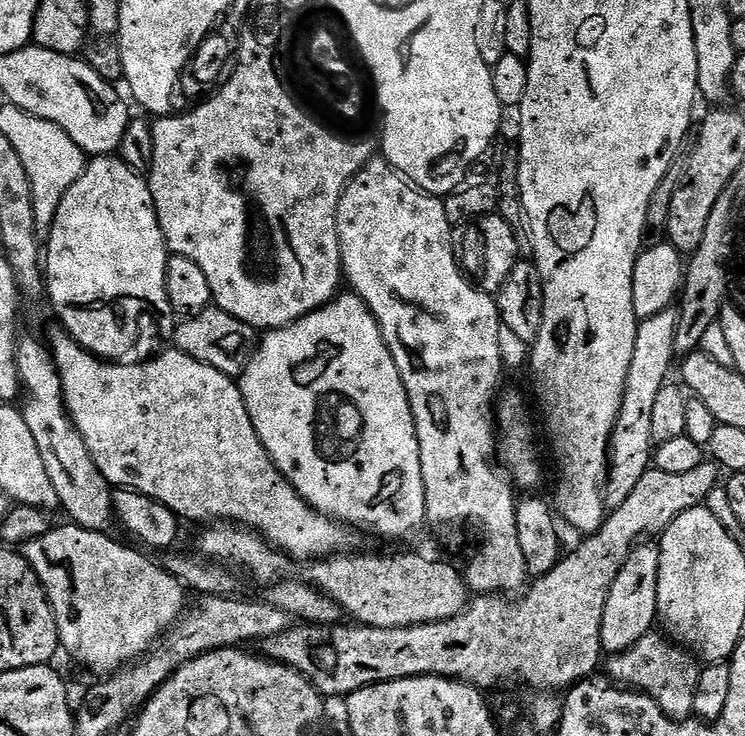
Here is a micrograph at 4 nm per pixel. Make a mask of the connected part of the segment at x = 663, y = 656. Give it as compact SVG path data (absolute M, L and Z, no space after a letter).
M656 635L643 636L626 651L609 655L606 660L607 679L629 690L644 693L658 702L667 716L673 720L683 720L693 715L694 694L700 690L702 668L691 652L681 648L667 635Z

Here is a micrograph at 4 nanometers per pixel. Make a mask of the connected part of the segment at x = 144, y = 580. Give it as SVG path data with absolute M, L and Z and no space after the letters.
M64 522L64 525L53 526L49 532L42 534L42 538L34 538L23 545L22 555L30 562L30 566L38 574L40 584L44 587L44 593L48 595L48 601L52 607L52 613L56 619L58 626L58 634L60 635L60 647L66 653L69 652L74 659L80 664L85 664L92 672L97 672L97 677L103 678L111 673L120 671L121 668L137 661L145 652L149 651L159 641L160 637L167 632L169 626L179 618L180 613L186 607L184 601L184 594L186 595L186 588L184 584L180 583L175 577L165 572L159 563L152 561L150 557L143 551L135 552L132 548L127 548L124 544L119 544L116 540L111 540L111 535L102 532L91 532L85 528L80 528L77 524L71 522Z

